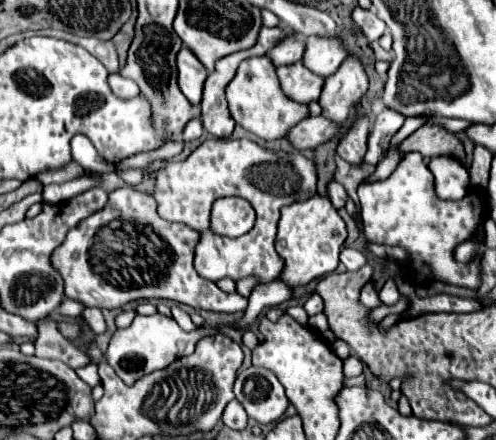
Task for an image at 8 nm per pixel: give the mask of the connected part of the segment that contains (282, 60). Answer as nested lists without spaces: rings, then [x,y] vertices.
[[[293,34],[289,38],[285,38],[283,42],[279,42],[275,48],[271,48],[271,52],[267,54],[271,58],[271,62],[275,62],[275,66],[287,66],[291,62],[299,62],[303,56],[303,42],[299,42]]]

